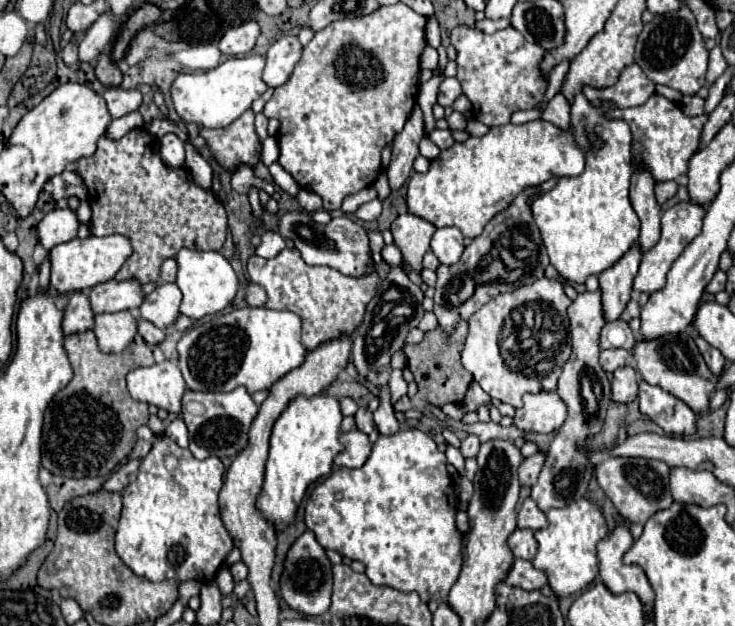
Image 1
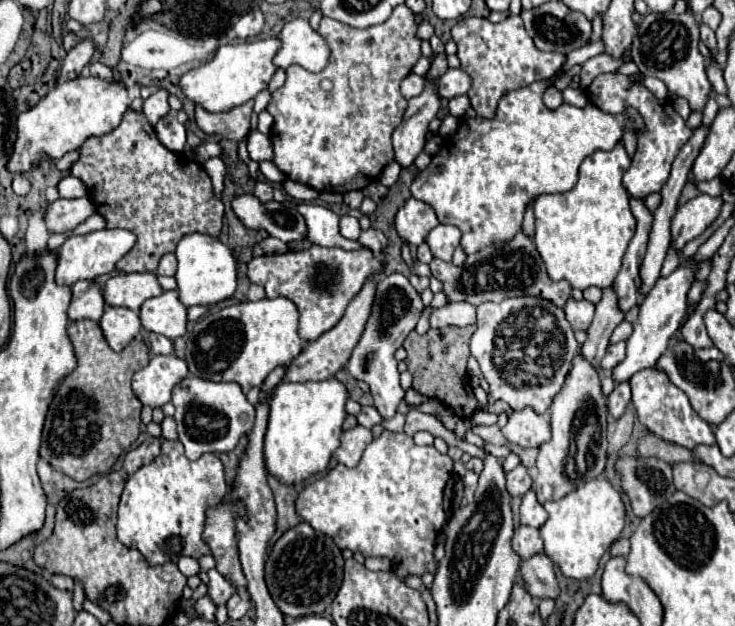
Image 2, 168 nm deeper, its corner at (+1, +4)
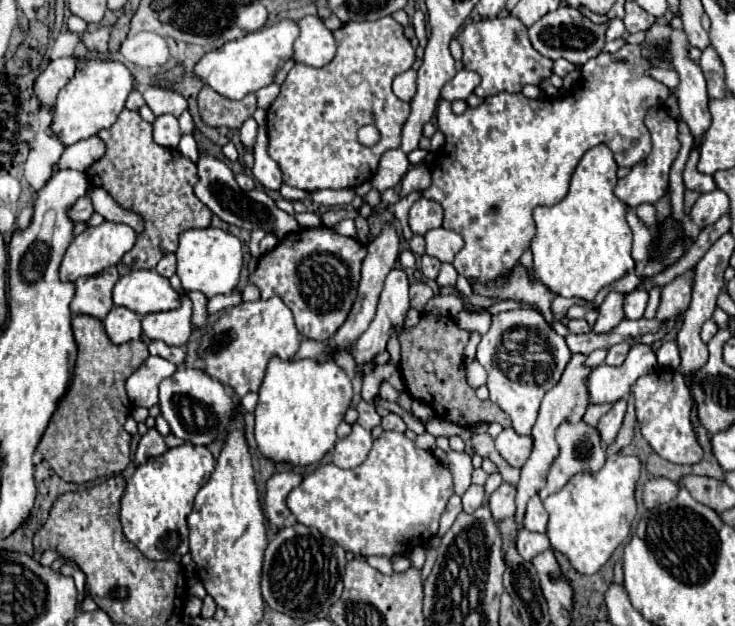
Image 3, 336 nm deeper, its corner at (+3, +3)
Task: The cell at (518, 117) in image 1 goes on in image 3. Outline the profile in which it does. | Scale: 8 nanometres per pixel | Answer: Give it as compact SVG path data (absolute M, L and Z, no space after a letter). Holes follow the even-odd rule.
M611 19L606 30L606 42L615 40L617 38L625 37L627 35L623 20Z

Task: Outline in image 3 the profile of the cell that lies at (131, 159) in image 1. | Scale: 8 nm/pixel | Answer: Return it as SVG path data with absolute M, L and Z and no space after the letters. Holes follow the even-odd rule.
M122 110L118 120L98 132L106 142L106 156L90 166L86 172L90 184L108 190L108 194L126 210L140 214L146 222L142 234L130 252L124 254L122 264L132 270L154 268L164 254L176 252L178 236L182 230L210 226L212 212L194 196L196 164L176 150L158 146L152 140L152 126L142 120L138 112Z

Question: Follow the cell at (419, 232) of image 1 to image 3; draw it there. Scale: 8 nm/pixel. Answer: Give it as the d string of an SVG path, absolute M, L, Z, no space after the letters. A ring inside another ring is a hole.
M418 198L410 208L410 228L414 234L426 234L432 228L440 228L444 208L428 198Z

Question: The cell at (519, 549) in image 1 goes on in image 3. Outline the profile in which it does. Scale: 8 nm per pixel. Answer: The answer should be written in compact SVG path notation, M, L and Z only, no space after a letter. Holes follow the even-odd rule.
M520 530L518 540L516 540L518 552L524 560L532 560L534 556L538 556L540 552L550 548L548 536L546 534L538 534L538 532L528 532L528 530Z

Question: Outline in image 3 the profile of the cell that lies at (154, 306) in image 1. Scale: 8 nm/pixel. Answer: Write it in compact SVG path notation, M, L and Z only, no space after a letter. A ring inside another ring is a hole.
M182 296L178 310L146 314L142 330L150 340L162 340L168 346L186 346L192 334L192 302Z

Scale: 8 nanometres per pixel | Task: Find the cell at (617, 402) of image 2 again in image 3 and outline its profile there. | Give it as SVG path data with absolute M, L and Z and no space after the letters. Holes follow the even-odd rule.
M618 400L612 404L612 410L608 414L604 414L598 422L598 432L600 432L600 440L604 446L610 446L612 440L616 440L616 434L622 426L624 420L624 412L626 412L626 400Z

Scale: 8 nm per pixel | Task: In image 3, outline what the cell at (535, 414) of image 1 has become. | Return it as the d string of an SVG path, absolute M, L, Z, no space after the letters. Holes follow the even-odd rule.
M512 428L502 430L494 442L496 442L496 450L500 452L500 456L514 468L522 468L532 452L532 438L518 436Z

